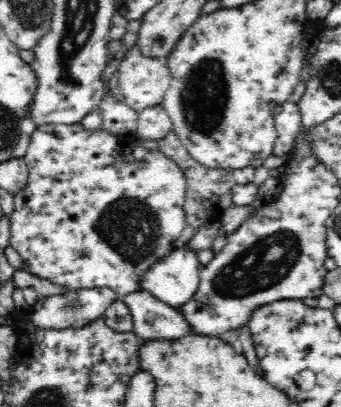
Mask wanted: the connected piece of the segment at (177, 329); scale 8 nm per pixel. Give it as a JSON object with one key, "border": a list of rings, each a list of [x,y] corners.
{"border":[[[150,291],[120,296],[132,313],[135,334],[145,340],[175,339],[194,334],[182,310],[164,304]]]}

